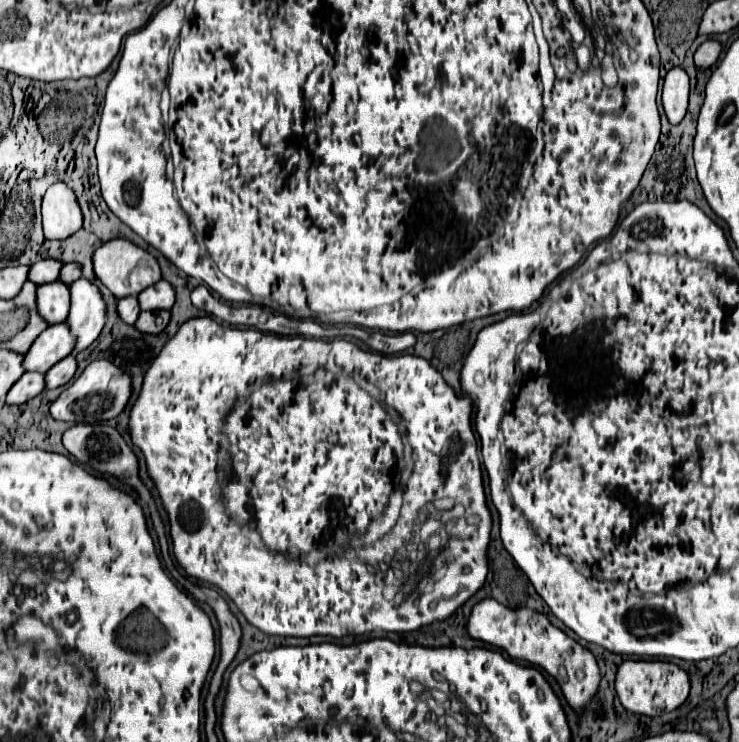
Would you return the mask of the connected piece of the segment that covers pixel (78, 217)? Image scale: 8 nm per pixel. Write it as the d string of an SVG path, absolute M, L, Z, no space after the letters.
M62 181L48 187L42 197L44 235L48 239L64 239L82 227L82 211L70 185Z

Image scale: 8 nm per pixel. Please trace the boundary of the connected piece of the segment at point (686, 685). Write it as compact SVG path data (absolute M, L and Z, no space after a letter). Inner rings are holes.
M628 659L618 667L616 673L616 691L620 703L638 715L656 717L660 713L670 713L678 709L690 693L690 677L684 669L670 661L636 661Z

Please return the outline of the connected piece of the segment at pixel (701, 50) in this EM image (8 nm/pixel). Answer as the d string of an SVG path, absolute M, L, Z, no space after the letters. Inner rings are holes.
M706 39L694 53L694 63L696 67L700 69L708 69L712 67L718 57L720 57L720 51L722 51L722 45L716 41L716 39Z

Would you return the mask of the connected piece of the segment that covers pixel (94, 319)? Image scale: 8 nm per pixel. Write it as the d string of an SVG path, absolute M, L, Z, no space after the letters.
M84 277L70 285L70 293L72 305L66 321L72 333L76 333L76 353L78 353L98 339L106 319L106 301L100 289Z

